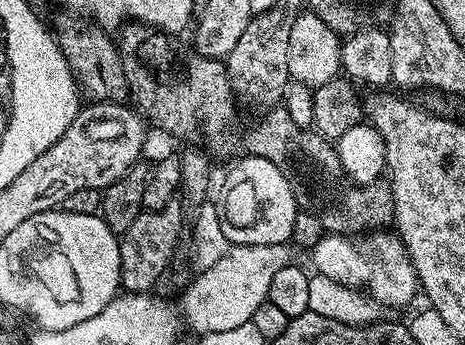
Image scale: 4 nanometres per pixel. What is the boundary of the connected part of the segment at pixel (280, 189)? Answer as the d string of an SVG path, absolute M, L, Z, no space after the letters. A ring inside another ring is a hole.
M246 156L230 170L226 178L226 191L222 194L220 206L223 211L246 210L250 222L266 222L262 227L254 226L247 232L245 241L250 244L286 244L292 239L292 224L300 209L290 187L290 179L281 174L267 159Z

